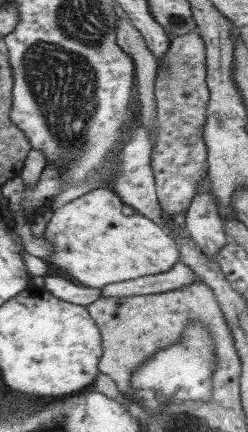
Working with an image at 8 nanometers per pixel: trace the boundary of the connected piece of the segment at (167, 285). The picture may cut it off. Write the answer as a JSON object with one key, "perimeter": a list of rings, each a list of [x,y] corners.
{"perimeter":[[[181,261],[172,265],[170,270],[158,274],[141,276],[134,280],[107,284],[102,288],[102,297],[147,295],[168,290],[178,290],[182,286],[188,286],[192,282],[201,282],[198,276]]]}

